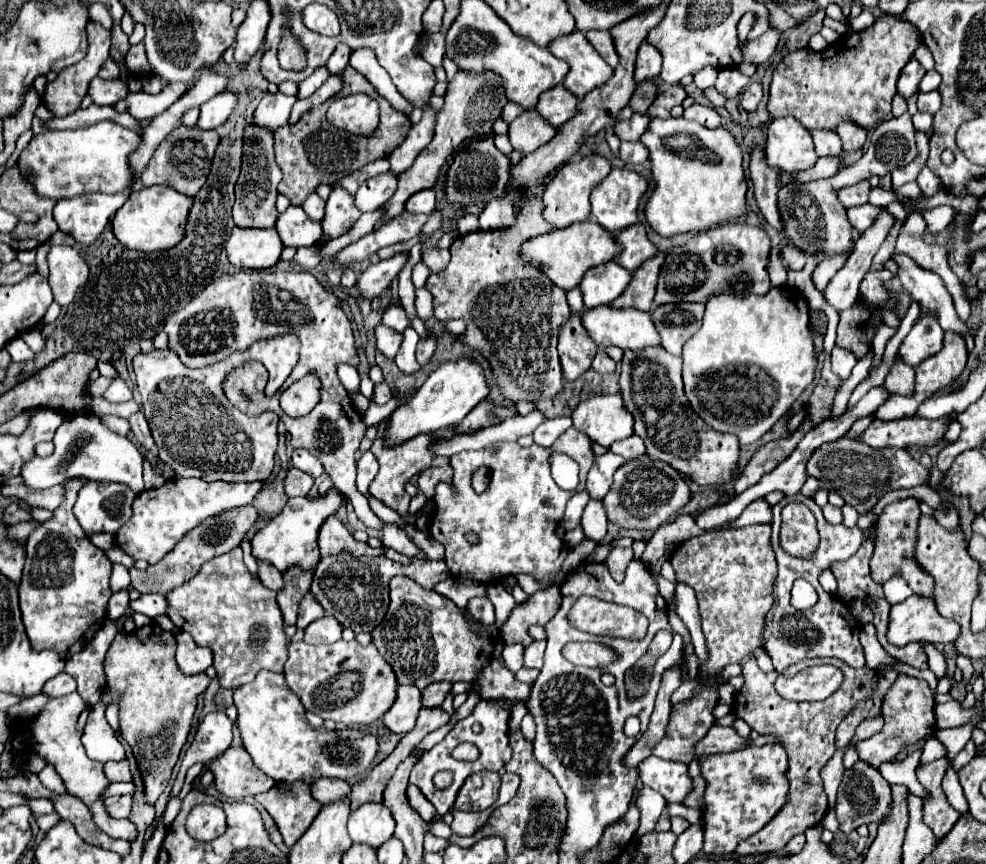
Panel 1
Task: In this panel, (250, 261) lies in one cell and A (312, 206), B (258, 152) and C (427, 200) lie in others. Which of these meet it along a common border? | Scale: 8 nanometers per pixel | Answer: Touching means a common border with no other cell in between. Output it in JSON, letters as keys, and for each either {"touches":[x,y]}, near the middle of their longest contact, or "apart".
{"A":"apart","B":{"touches":[254,227]},"C":"apart"}

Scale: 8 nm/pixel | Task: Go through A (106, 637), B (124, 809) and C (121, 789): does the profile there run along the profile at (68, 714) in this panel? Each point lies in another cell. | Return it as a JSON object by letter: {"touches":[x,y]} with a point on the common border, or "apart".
{"A":{"touches":[83,699]},"B":{"touches":[113,816]},"C":{"touches":[104,790]}}

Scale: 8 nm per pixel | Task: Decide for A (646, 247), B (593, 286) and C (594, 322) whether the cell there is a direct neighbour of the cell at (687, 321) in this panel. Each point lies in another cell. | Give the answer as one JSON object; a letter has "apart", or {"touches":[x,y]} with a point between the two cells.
{"A":"apart","B":"apart","C":{"touches":[655,327]}}

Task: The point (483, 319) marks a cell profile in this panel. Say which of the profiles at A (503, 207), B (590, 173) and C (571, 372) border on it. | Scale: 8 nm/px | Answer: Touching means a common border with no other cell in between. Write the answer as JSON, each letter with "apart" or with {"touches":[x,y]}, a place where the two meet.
{"A":{"touches":[499,228]},"B":{"touches":[543,216]},"C":{"touches":[557,350]}}

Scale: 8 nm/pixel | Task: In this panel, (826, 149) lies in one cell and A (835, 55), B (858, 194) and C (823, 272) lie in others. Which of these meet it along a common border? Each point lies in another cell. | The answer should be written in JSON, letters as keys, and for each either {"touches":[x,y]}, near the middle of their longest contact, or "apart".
{"A":{"touches":[823,128]},"B":"apart","C":"apart"}

